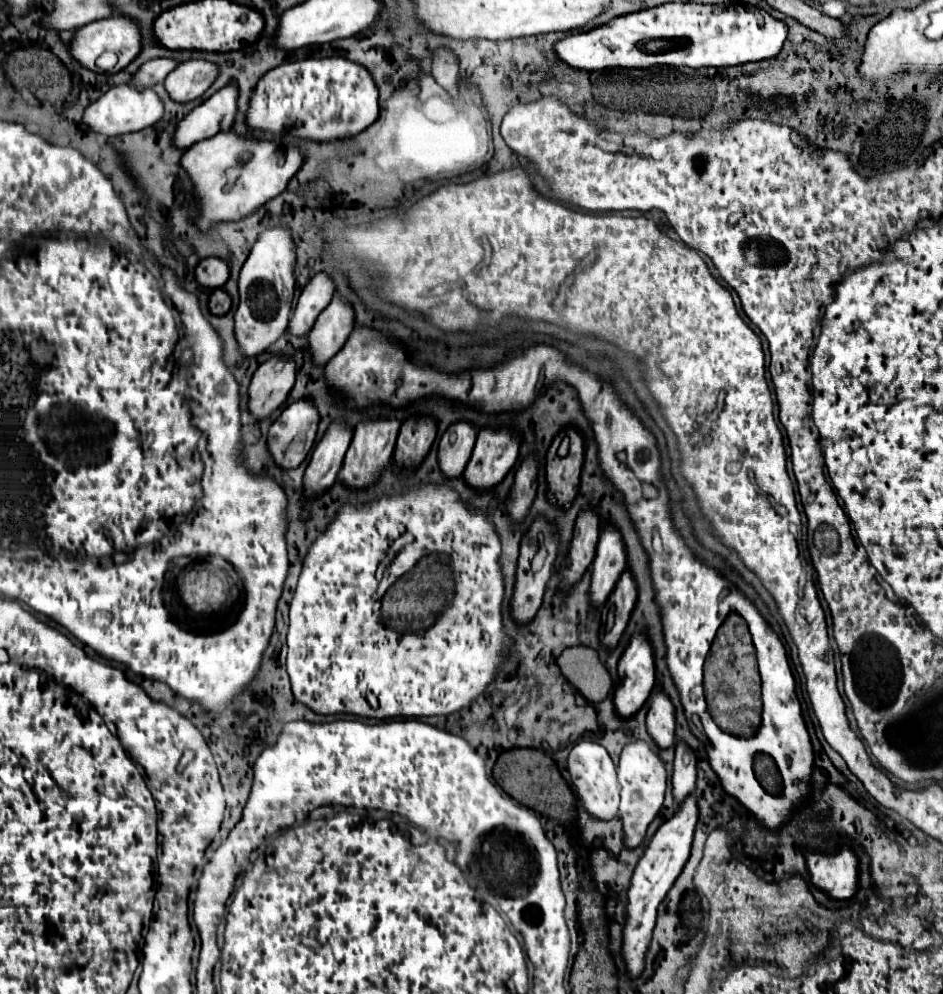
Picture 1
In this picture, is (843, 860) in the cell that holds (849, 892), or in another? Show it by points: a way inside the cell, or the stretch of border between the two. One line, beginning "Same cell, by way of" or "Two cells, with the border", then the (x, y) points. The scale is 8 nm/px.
Same cell, by way of (841, 892)

